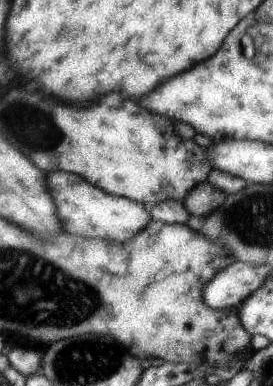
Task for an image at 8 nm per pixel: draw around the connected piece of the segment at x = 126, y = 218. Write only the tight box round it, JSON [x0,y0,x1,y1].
[52,173,152,242]

